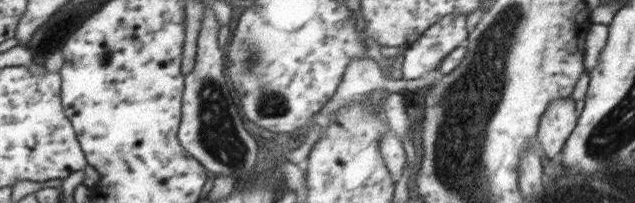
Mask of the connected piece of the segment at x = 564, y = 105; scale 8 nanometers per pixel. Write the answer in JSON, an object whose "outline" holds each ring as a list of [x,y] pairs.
{"outline":[[[572,98],[556,99],[546,107],[537,134],[539,152],[554,158],[564,148],[568,137],[576,128],[578,114]]]}

